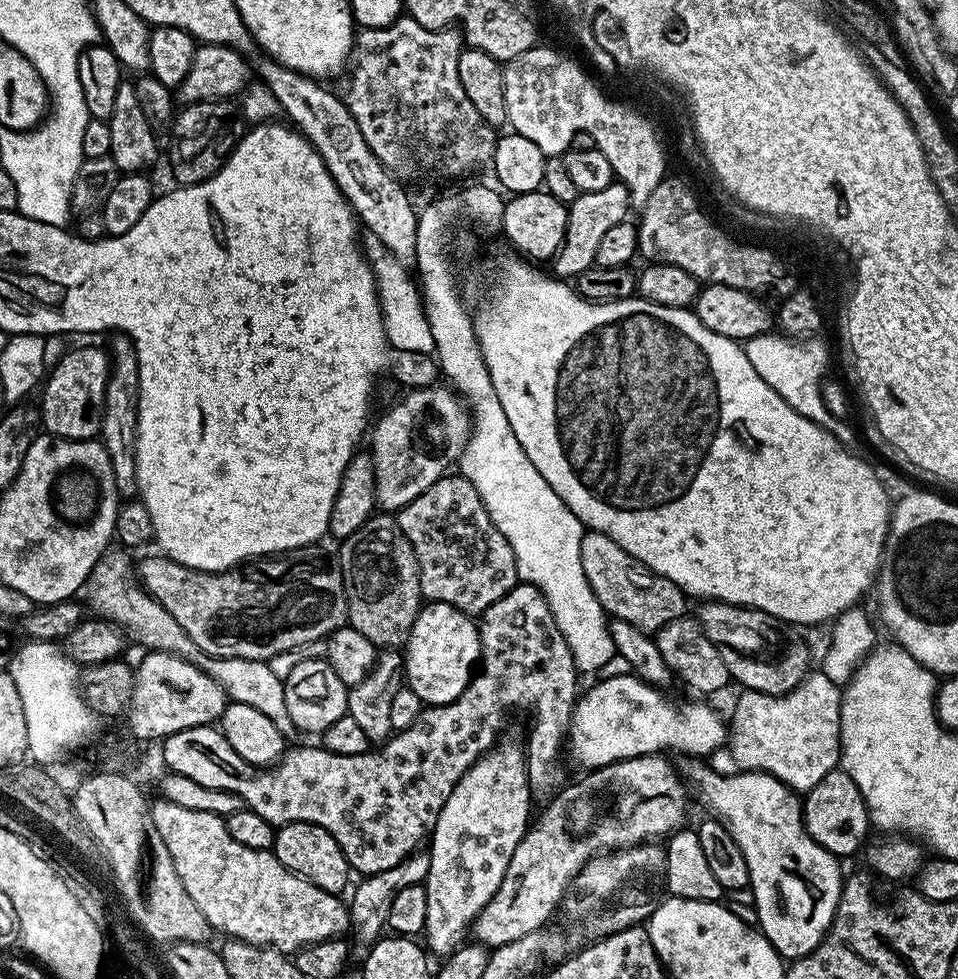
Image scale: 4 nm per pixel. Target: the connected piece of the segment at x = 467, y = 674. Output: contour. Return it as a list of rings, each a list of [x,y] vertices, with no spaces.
[[[429,603],[421,607],[418,618],[414,622],[411,632],[408,634],[406,649],[403,653],[404,674],[407,687],[418,694],[418,698],[424,700],[425,705],[435,706],[454,702],[466,690],[466,686],[472,680],[474,669],[480,662],[480,629],[477,621],[468,613],[458,610],[449,604]]]

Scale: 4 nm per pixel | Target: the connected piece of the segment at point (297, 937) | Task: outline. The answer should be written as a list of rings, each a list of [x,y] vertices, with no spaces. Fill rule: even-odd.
[[[163,798],[151,801],[152,821],[172,859],[174,870],[202,910],[209,929],[247,944],[262,944],[295,954],[309,944],[340,938],[349,931],[348,906],[339,895],[314,886],[286,870],[276,853],[242,846],[228,829],[225,817],[186,810]]]

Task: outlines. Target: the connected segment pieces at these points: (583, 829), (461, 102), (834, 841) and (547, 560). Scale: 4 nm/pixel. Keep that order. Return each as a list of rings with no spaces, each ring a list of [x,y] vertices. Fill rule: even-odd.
[[[664,754],[639,756],[591,769],[577,784],[570,785],[568,789],[565,787],[559,793],[560,797],[557,795],[551,799],[548,809],[540,817],[535,817],[522,842],[518,842],[510,858],[510,866],[506,866],[502,886],[498,886],[494,898],[490,898],[490,902],[486,902],[484,909],[477,914],[470,929],[471,935],[491,950],[503,944],[518,942],[518,938],[526,938],[526,934],[531,932],[539,932],[549,923],[548,919],[555,914],[556,908],[558,912],[572,880],[593,856],[605,850],[619,850],[652,842],[660,838],[656,836],[664,838],[677,831],[685,823],[690,792],[682,783],[677,765],[667,759],[669,757]]]
[[[404,14],[400,19],[395,20],[390,26],[381,28],[360,28],[355,33],[352,42],[352,52],[348,56],[346,65],[346,77],[348,76],[348,93],[343,93],[342,99],[350,114],[353,115],[358,129],[366,138],[367,146],[377,155],[378,160],[385,167],[386,171],[393,174],[401,182],[408,180],[420,180],[423,176],[437,176],[440,180],[456,180],[459,176],[468,176],[476,172],[480,167],[491,165],[495,154],[495,146],[498,139],[497,129],[491,128],[478,114],[478,110],[466,98],[466,90],[462,90],[462,82],[458,82],[458,58],[462,51],[462,36],[455,27],[449,26],[441,31],[426,30],[418,22],[414,22],[411,16]]]
[[[843,770],[826,774],[818,786],[814,786],[802,800],[802,815],[804,829],[814,838],[816,844],[821,844],[828,852],[837,858],[852,856],[865,843],[864,835],[870,832],[868,807],[864,805],[858,786],[854,786],[854,778]]]
[[[489,385],[484,391],[482,406],[473,409],[470,419],[472,430],[468,433],[468,444],[460,453],[459,471],[472,483],[474,490],[482,498],[484,508],[490,514],[494,526],[510,542],[516,559],[517,577],[525,584],[533,584],[546,598],[554,618],[558,622],[558,630],[566,638],[572,651],[572,657],[581,673],[596,672],[607,666],[616,656],[616,647],[612,641],[610,620],[603,606],[598,602],[586,574],[582,570],[582,538],[586,531],[577,516],[558,498],[558,494],[548,485],[546,478],[538,474],[534,462],[522,450],[514,430],[510,426],[510,418],[506,418],[506,410],[502,410],[502,402],[498,402],[498,394]]]

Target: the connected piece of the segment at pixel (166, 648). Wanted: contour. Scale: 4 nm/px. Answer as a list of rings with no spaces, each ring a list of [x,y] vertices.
[[[110,546],[101,554],[94,570],[88,575],[87,607],[92,607],[96,611],[93,613],[99,619],[126,631],[131,639],[133,637],[147,651],[177,653],[198,665],[207,676],[214,678],[224,688],[225,695],[233,703],[253,706],[270,718],[278,732],[284,736],[285,743],[297,743],[300,731],[286,707],[284,681],[272,672],[269,663],[256,659],[230,659],[205,654],[174,619],[174,614],[170,614],[170,610],[162,606],[162,602],[158,602],[146,591],[134,567],[134,560],[132,564],[127,554],[129,553],[120,546]]]

